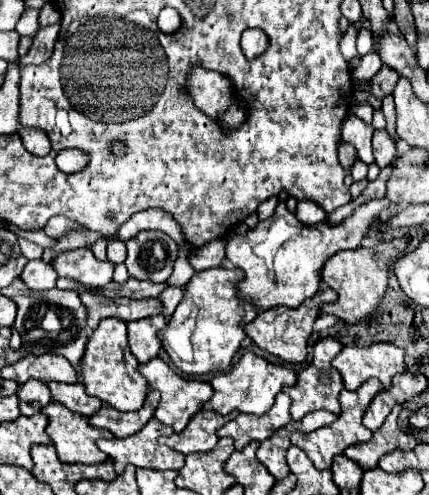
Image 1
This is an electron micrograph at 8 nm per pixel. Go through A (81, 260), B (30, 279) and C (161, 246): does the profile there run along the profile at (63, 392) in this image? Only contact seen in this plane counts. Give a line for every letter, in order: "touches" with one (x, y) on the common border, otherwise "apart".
A: apart
B: apart
C: apart

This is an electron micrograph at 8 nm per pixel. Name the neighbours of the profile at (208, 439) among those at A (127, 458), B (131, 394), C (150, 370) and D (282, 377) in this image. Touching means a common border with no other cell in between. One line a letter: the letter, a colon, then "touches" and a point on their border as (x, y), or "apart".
A: touches (169, 446)
B: apart
C: touches (188, 421)
D: touches (215, 411)

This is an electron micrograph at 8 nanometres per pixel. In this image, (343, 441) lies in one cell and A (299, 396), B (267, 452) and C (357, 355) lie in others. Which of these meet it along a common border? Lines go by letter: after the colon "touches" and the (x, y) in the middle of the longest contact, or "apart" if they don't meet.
A: touches (339, 401)
B: touches (291, 434)
C: touches (365, 382)

